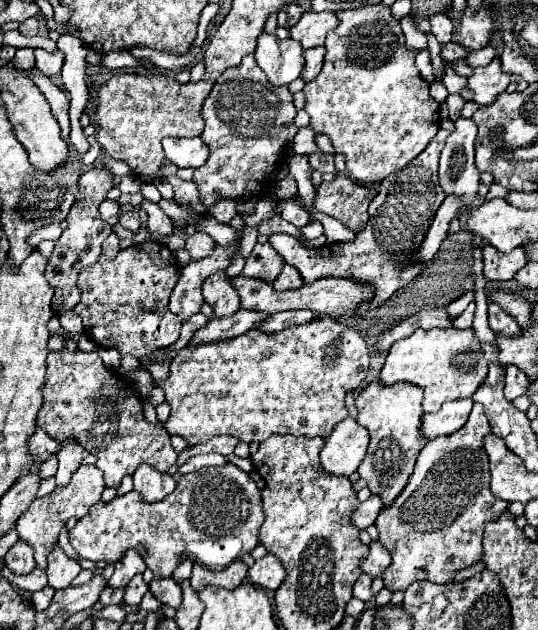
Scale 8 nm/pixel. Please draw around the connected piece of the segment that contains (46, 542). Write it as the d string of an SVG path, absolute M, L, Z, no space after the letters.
M80 465L70 483L60 487L60 489L54 489L50 495L46 497L38 497L32 501L32 505L20 515L20 519L16 521L16 531L20 535L20 539L28 541L32 547L34 547L34 559L36 559L36 565L40 569L46 569L46 559L48 559L48 553L56 547L58 543L58 535L64 527L64 523L70 519L70 517L84 517L92 505L96 505L100 501L100 495L104 491L104 477L102 477L102 471L96 469L94 465Z

